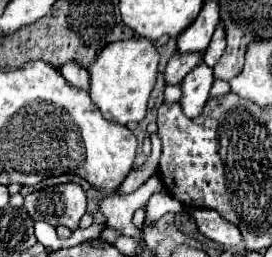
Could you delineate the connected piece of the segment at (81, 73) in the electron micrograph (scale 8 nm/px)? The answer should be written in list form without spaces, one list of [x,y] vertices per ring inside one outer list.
[[[64,63],[64,65],[60,67],[60,73],[66,77],[68,83],[72,83],[72,85],[78,87],[78,89],[88,89],[88,85],[90,85],[88,69],[78,67],[78,63]]]

